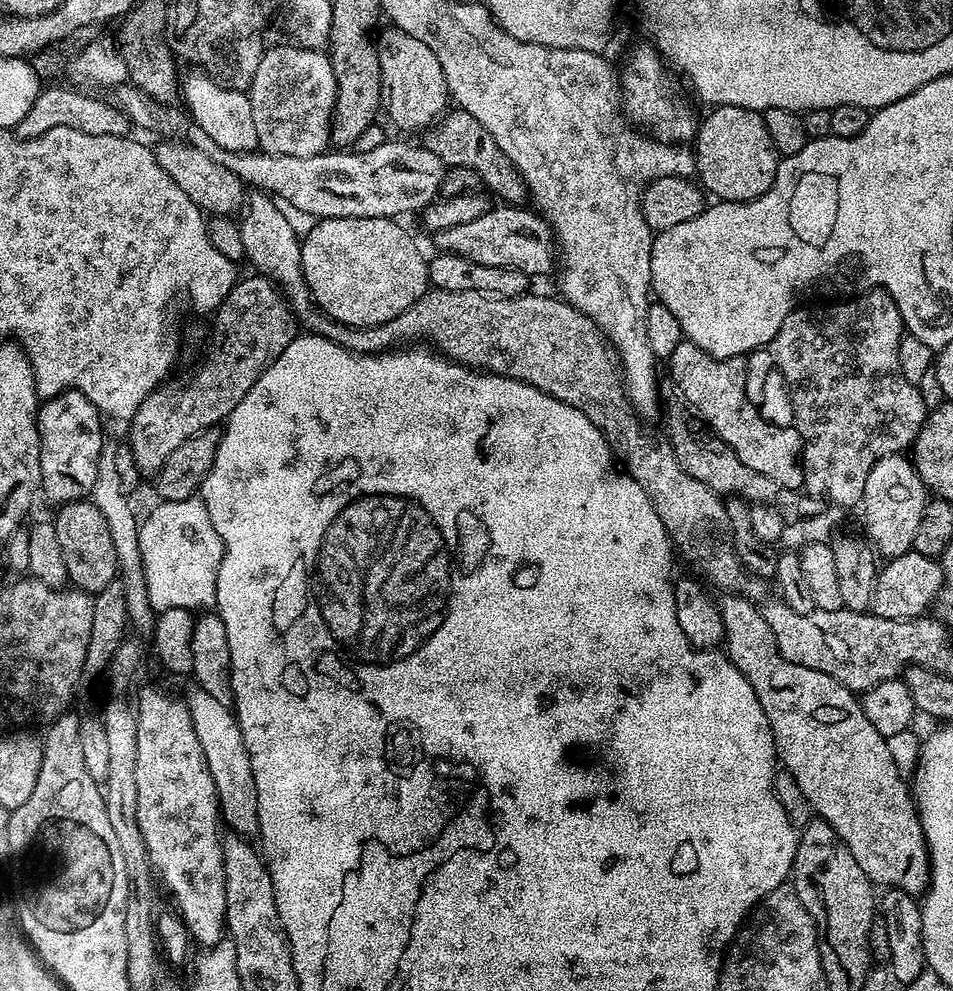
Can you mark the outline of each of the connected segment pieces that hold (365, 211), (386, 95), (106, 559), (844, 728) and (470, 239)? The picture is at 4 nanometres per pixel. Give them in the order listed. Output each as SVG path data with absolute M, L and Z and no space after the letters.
M210 134L196 136L192 146L197 148L210 162L218 162L218 166L226 166L249 189L271 194L277 201L283 202L289 209L297 208L311 218L400 218L403 212L423 213L429 204L441 195L440 187L444 181L446 165L436 157L429 148L412 144L403 144L400 140L385 139L382 146L369 152L355 150L329 150L319 152L310 158L294 158L293 156L275 156L263 150L251 152L235 152L226 150L210 138Z
M387 27L384 30L382 28L376 36L381 107L396 127L408 132L426 130L445 113L450 100L442 66L426 43L400 28Z
M88 498L59 505L58 511L54 523L71 587L89 594L100 593L118 576L118 554L114 550L114 538L110 538L110 526L106 526L106 514Z
M724 594L721 597L719 597L718 603L724 627L723 651L728 659L734 662L734 666L738 666L738 670L742 670L746 682L750 682L750 686L754 686L754 694L758 694L758 702L762 702L762 710L766 710L770 730L774 734L779 763L792 775L794 782L798 782L802 794L806 794L806 802L810 802L813 813L829 824L840 835L842 842L846 842L850 854L854 854L854 862L858 862L858 866L862 866L862 874L866 874L873 885L884 884L883 886L897 888L903 892L923 893L928 887L930 865L928 863L928 845L924 843L924 831L920 825L920 813L916 811L916 801L910 791L909 781L898 770L898 766L894 766L894 758L890 758L887 739L882 734L878 734L878 730L874 730L874 726L870 726L870 718L866 718L864 705L858 699L857 693L834 682L834 678L830 678L830 674L822 674L822 670L810 670L810 666L798 666L798 662L790 662L786 658L782 658L778 646L774 642L774 634L770 630L770 626L762 618L759 607L751 600L735 594Z
M524 206L489 207L488 212L482 214L482 218L474 218L474 222L435 233L437 249L440 252L456 252L465 256L471 264L518 270L530 278L544 276L551 268L553 271L558 256L552 229L548 227L547 220L526 209Z

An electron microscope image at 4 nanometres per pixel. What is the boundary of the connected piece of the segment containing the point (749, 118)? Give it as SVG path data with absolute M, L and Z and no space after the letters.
M716 106L711 109L708 117L699 121L696 129L696 139L694 141L694 165L699 183L705 193L713 192L717 201L726 200L753 200L770 186L776 177L776 166L778 163L778 153L774 142L770 142L770 134L766 134L766 122L761 113L743 108L742 106Z

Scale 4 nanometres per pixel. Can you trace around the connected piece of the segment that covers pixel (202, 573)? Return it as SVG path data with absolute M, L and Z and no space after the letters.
M195 496L182 502L161 501L157 505L148 518L141 521L139 532L139 550L142 554L147 596L153 611L162 613L168 609L196 610L196 607L202 606L204 608L201 609L206 610L215 607L218 568L224 557L224 543L210 522L209 511L206 510L203 499Z

